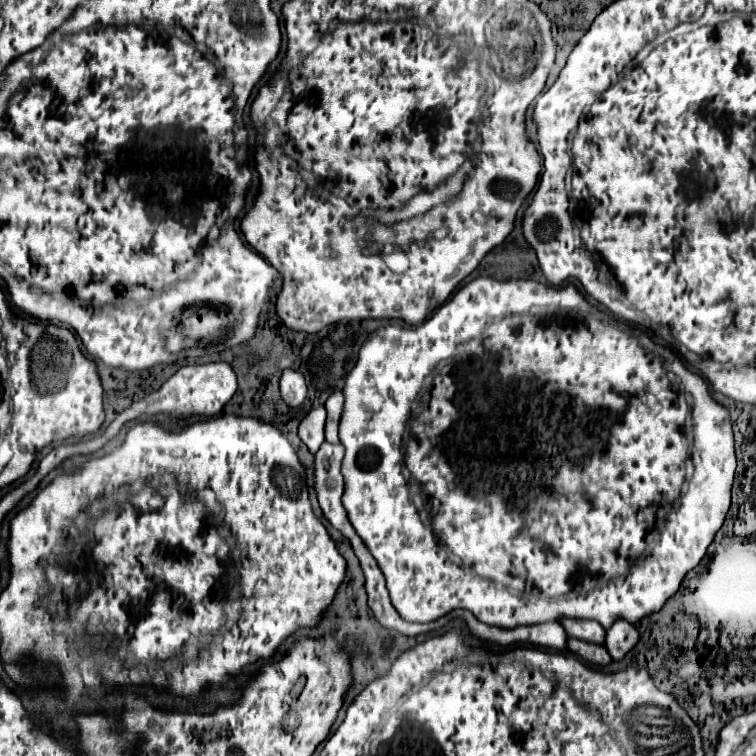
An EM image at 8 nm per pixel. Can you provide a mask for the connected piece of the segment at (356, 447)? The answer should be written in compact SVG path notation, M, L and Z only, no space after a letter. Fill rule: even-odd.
M476 278L476 280L474 280L474 282L470 282L470 284L468 284L468 286L464 286L464 288L462 288L462 290L460 290L460 292L456 292L456 294L454 294L454 296L452 296L452 298L450 298L450 300L448 300L448 302L444 302L444 304L442 304L442 306L440 306L440 308L438 308L438 310L436 310L436 312L434 312L434 314L432 314L432 316L428 316L428 320L424 320L424 324L420 324L420 326L416 326L416 328L404 328L404 326L400 326L400 324L392 324L392 326L384 326L384 328L380 328L380 330L376 330L376 332L372 332L372 334L370 334L370 338L368 338L368 340L366 340L366 342L364 342L364 344L362 344L362 348L360 348L360 352L358 352L358 360L356 360L356 366L354 366L354 368L352 368L352 372L350 372L350 374L348 374L348 378L346 378L346 384L344 384L344 398L346 398L346 402L344 402L344 412L342 412L342 418L340 418L340 442L342 442L342 446L344 446L344 460L342 460L342 476L344 476L344 496L342 496L342 504L344 504L344 508L346 508L346 512L348 512L348 518L350 518L350 522L352 522L352 526L354 526L354 528L356 528L356 532L358 532L358 536L360 536L360 538L362 538L362 540L364 540L364 544L366 544L366 546L368 546L368 550L370 550L370 552L372 552L372 556L374 556L374 558L376 558L376 562L378 562L378 566L380 566L380 570L382 570L382 572L384 572L384 576L386 576L386 586L388 586L388 592L390 592L390 598L392 598L392 604L394 604L394 608L396 608L396 610L398 610L398 614L400 614L400 616L402 616L402 618L404 618L404 620L406 620L406 622L432 622L432 620L436 620L436 618L440 618L440 616L446 616L446 614L448 614L448 612L452 612L452 610L454 610L454 608L462 608L462 610L470 610L470 612L472 612L472 614L474 614L474 616L476 616L476 618L478 618L478 620L480 620L480 622L484 622L484 624L488 624L488 626L496 626L496 628L514 628L514 626L528 626L528 624L542 624L542 622L550 622L550 620L556 620L556 622L558 622L558 620L560 620L560 616L564 616L564 618L582 618L582 620L596 620L596 622L600 622L600 624L602 624L602 626L604 626L604 628L606 628L606 630L608 630L608 628L610 628L610 626L612 626L612 624L614 624L614 622L616 622L616 620L628 620L628 622L630 622L630 624L636 624L636 622L638 622L638 620L642 620L642 618L644 618L644 616L650 616L650 614L654 614L654 612L658 612L658 610L660 610L660 608L662 608L662 606L664 606L664 602L666 602L666 600L668 600L668 598L670 598L670 596L674 596L674 594L676 594L676 592L678 592L678 588L680 588L680 582L682 582L682 578L684 578L684 576L686 576L686 572L690 572L690 570L692 570L692 568L696 568L696 566L698 566L698 564L700 564L700 560L702 560L702 558L704 558L704 554L706 554L706 550L708 550L708 546L710 546L710 544L712 544L712 540L714 540L714 536L716 536L716 532L718 532L718 530L720 530L720 526L722 526L722 522L724 522L724 518L726 518L726 512L728 512L728 508L730 508L730 505L731 505L731 495L732 495L732 494L731 494L731 490L732 490L732 480L734 480L734 472L736 472L736 456L734 456L734 436L732 436L732 422L730 422L730 416L728 416L728 410L726 410L726 408L724 408L724 406L720 406L720 404L718 404L718 402L716 402L716 400L714 400L714 398L712 398L712 396L710 396L710 392L708 392L708 386L706 386L706 382L704 382L704 380L702 380L702 378L700 378L700 376L698 376L698 374L694 374L694 372L690 372L690 370L688 370L688 368L686 368L686 366L684 366L684 364L682 364L682 360L680 360L680 358L678 358L678 356L672 356L672 358L670 358L670 360L668 360L668 348L666 348L666 346L660 346L660 344L654 344L654 342L652 342L652 340L650 340L650 336L648 336L648 334L646 334L646 332L644 332L644 330L642 330L642 328L638 328L638 326L634 326L634 324L626 324L626 326L624 326L624 324L620 324L620 322L614 322L614 320L612 320L612 318L610 318L610 316L608 316L608 314L604 314L604 312L600 312L600 310L598 310L598 308L594 308L594 306L592 306L592 304L586 304L586 306L584 306L584 304L586 304L586 300L584 300L584 296L582 296L582 294L580 294L580 292L578 292L578 288L576 288L576 286L574 286L574 284L572 284L572 283L570 283L570 282L569 282L569 283L567 283L567 284L565 284L565 285L563 285L563 286L560 286L560 287L554 287L554 286L551 286L551 285L547 285L547 284L542 284L542 283L540 283L540 282L536 282L536 280L494 280L494 278ZM546 304L558 304L558 306L562 306L562 308L532 308L532 306L546 306ZM430 372L432 372L432 388L430 388L430 396L426 396L426 394L424 394L424 396L422 396L422 400L420 400L420 388L422 388L422 384L424 384L424 378L426 378L426 376L428 376L428 374L430 374ZM676 376L678 376L678 380L680 380L680 384L682 384L682 386L684 386L684 388L686 388L686 392L688 392L688 394L690 394L690 396L692 396L692 426L694 426L694 450L692 450L692 462L694 462L694 476L692 476L692 480L690 480L690 482L688 482L688 480L686 480L686 478L684 478L684 468L686 468L686 458L688 458L688 440L686 440L686 436L684 436L684 420L686 420L686 414L688 414L688 402L686 402L686 396L684 396L684 388L680 388L680 384L678 384L678 382L676 382ZM616 402L624 402L624 408L616 408ZM409 420L410 420L410 424L408 424L408 430L406 430L406 444L404 444L404 446L406 446L406 450L404 450L404 452L402 452L402 432L404 432L404 428L406 428L406 422L408 422L408 421L409 421ZM404 464L406 464L406 468L408 468L408 470L410 470L410 474L412 474L412 476L414 476L414 478L416 478L416 480L418 480L418 488L420 488L420 494L422 494L422 496L426 496L426 498L428 498L428 502L430 502L430 506L432 506L432 510L434 510L434 516L432 516L432 530L428 530L428 528L424 528L424 524L422 524L422 522L420 522L420 518L418 518L418 512L416 512L416 508L414 508L414 506L412 506L412 502L410 502L410 500L408 500L408 486L406 486L406 480L404 480L404 476L402 476L402 468L404 468ZM436 540L438 540L438 542L440 542L440 544L442 544L442 548L446 548L446 552L448 552L448 556L442 556L442 554L440 554L440 546L438 546L438 542L436 542Z

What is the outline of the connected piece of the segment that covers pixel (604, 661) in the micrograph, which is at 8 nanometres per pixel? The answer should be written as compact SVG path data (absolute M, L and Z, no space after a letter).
M568 638L568 650L578 654L582 660L590 662L590 664L600 664L600 666L608 666L612 662L608 650L604 646L598 644L590 644L590 642L580 642L576 638Z

